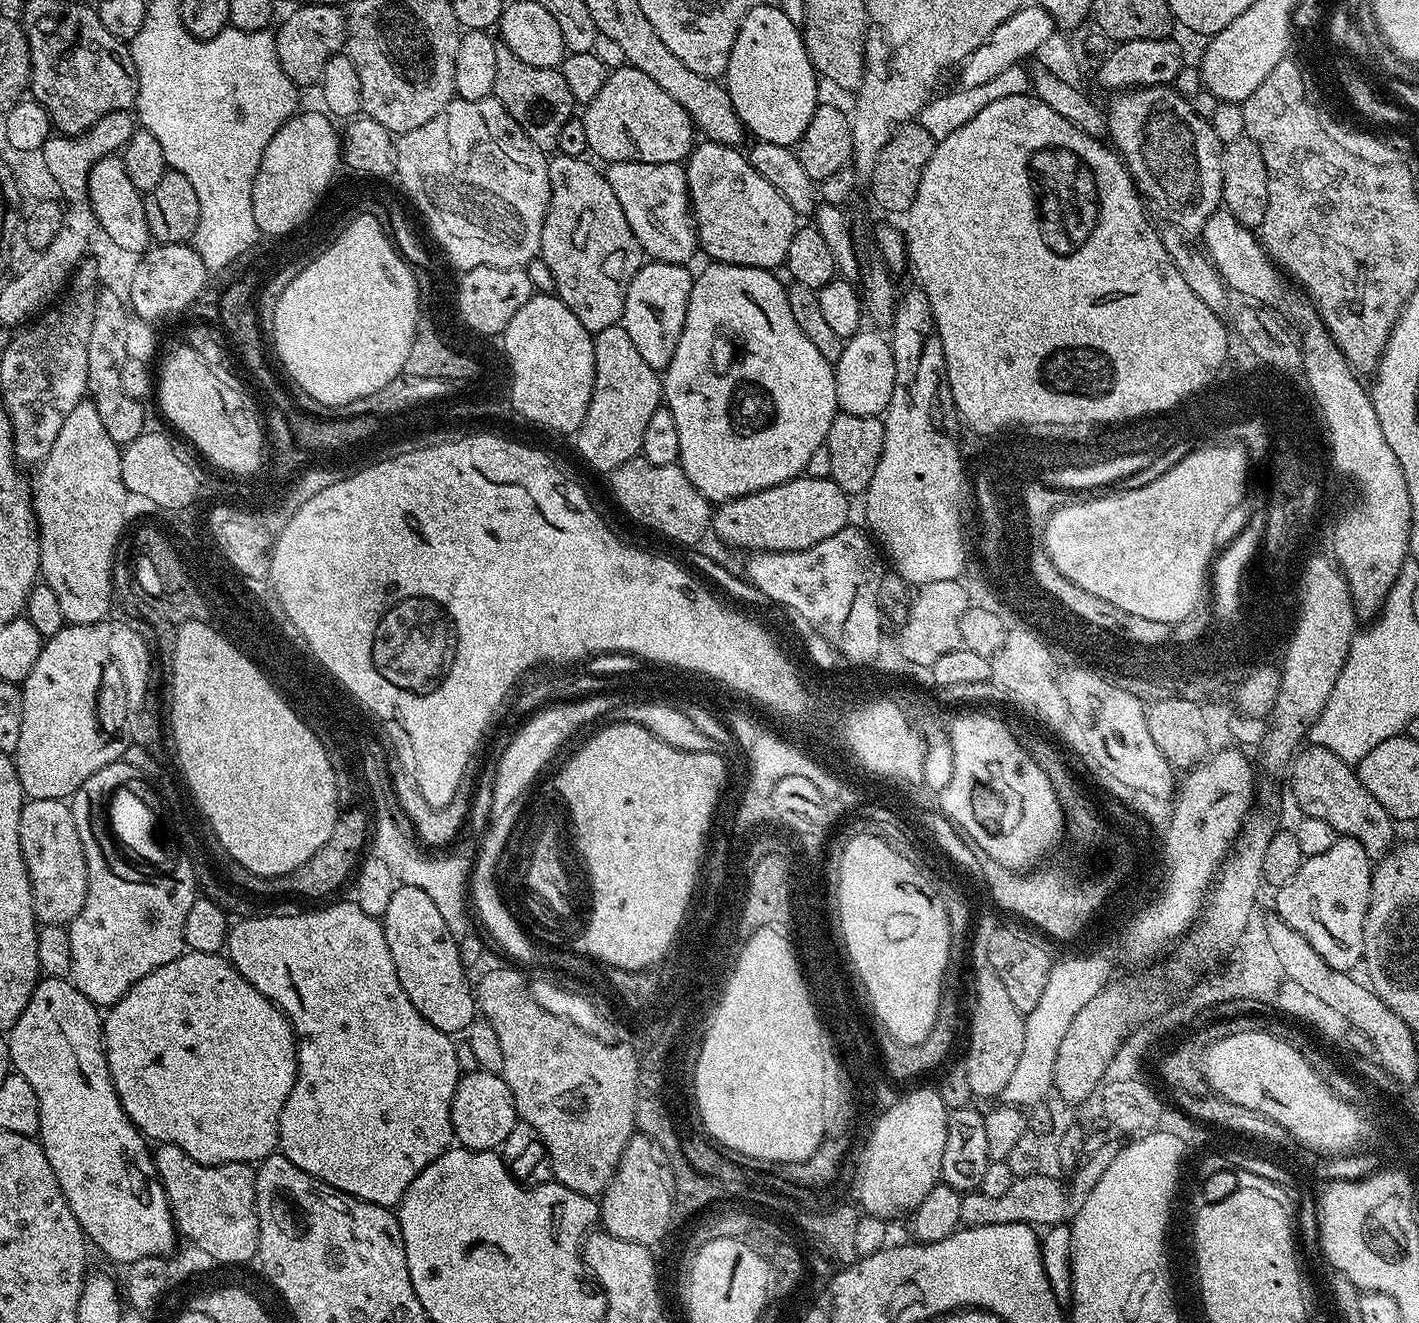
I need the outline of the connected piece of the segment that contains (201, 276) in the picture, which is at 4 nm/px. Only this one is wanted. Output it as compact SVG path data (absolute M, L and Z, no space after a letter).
M191 243L156 244L149 247L138 262L129 294L131 311L146 321L154 316L167 316L189 305L209 283L208 279L210 273L206 262L202 262L198 250Z

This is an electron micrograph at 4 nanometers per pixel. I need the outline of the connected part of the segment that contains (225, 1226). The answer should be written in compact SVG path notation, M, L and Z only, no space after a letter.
M160 1144L155 1149L156 1173L166 1190L168 1204L177 1229L189 1241L198 1240L213 1256L221 1258L222 1266L255 1261L260 1247L260 1231L256 1217L256 1173L250 1164L199 1164L173 1144Z

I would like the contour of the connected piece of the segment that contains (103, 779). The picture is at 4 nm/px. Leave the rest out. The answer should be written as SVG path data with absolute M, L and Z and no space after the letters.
M116 764L102 766L78 791L70 797L70 807L74 814L74 822L78 826L78 838L82 838L82 850L88 863L88 889L86 902L80 913L67 925L70 934L70 954L72 955L71 982L90 1002L97 1006L111 1006L118 1003L124 995L146 974L158 970L158 966L166 966L166 962L174 962L186 951L184 931L186 930L186 914L190 914L190 906L198 899L196 869L192 860L180 858L175 863L180 872L156 872L155 859L136 856L128 848L119 845L119 839L110 832L108 825L109 793L118 789L116 782Z

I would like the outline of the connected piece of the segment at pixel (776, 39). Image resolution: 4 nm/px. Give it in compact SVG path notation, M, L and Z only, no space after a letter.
M753 3L746 18L742 18L738 38L734 38L734 50L730 50L726 87L741 124L751 135L752 132L756 135L757 141L792 148L800 143L806 126L810 126L810 118L814 118L814 110L818 103L818 73L810 62L810 54L804 45L803 31L797 22L790 20L781 7L772 4Z

